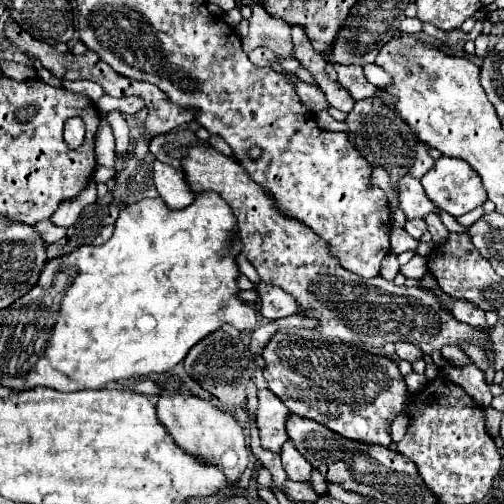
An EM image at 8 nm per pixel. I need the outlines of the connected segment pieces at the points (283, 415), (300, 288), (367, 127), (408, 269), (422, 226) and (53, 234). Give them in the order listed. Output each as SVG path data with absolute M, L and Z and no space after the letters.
M268 388L258 390L258 430L264 450L280 452L280 446L288 440L286 432L286 420L290 416L290 410L284 406L284 402L272 394Z
M196 144L184 156L182 168L188 184L196 192L212 190L228 202L238 220L236 236L242 242L242 254L256 268L260 282L286 290L302 308L304 316L318 320L314 330L324 332L324 338L364 348L380 348L386 342L410 342L424 354L442 350L448 344L472 344L482 350L492 344L486 330L454 320L432 290L422 286L398 286L382 276L366 280L344 270L330 252L328 242L298 218L282 214L272 196L248 176L238 160L216 152L212 146Z
M376 96L358 100L352 112L346 116L346 124L350 128L348 130L350 144L360 152L360 156L366 158L366 162L370 162L370 166L384 168L390 174L390 182L396 194L400 194L398 180L408 174L414 162L414 134L410 132L410 126L392 110L388 110Z
M414 256L408 264L400 266L400 272L406 276L406 278L422 278L424 272L426 272L426 260L422 256Z
M416 218L416 220L406 220L404 230L406 230L412 238L416 238L416 240L418 240L418 238L428 230L428 224L426 224L424 220L420 220L420 218Z
M42 220L42 222L34 224L34 230L42 236L42 240L44 240L46 244L54 244L54 242L58 242L58 240L66 234L66 228L54 226L50 220Z

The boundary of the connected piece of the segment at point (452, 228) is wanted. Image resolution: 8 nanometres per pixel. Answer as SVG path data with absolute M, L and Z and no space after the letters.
M441 211L440 219L450 232L463 233L468 230L468 227L461 226L452 215L444 211Z

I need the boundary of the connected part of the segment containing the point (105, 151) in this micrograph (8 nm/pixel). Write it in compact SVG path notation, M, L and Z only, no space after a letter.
M100 114L100 126L98 126L98 132L96 132L94 146L96 146L96 150L94 150L96 152L96 162L100 166L114 168L114 162L116 162L114 134L112 134L112 126L110 126L106 114Z

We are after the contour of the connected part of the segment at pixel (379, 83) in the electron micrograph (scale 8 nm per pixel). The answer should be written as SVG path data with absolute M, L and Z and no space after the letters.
M375 63L368 64L364 66L363 69L367 80L378 88L383 87L392 81L391 76Z

